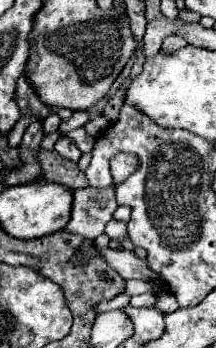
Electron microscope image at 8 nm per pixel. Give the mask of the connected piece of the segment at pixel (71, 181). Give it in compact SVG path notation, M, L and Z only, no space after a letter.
M40 150L38 160L42 164L44 170L44 178L48 182L56 182L62 186L68 186L72 190L78 188L86 188L88 186L88 178L84 176L84 172L78 168L76 162L62 158L58 152L48 152L48 150Z

